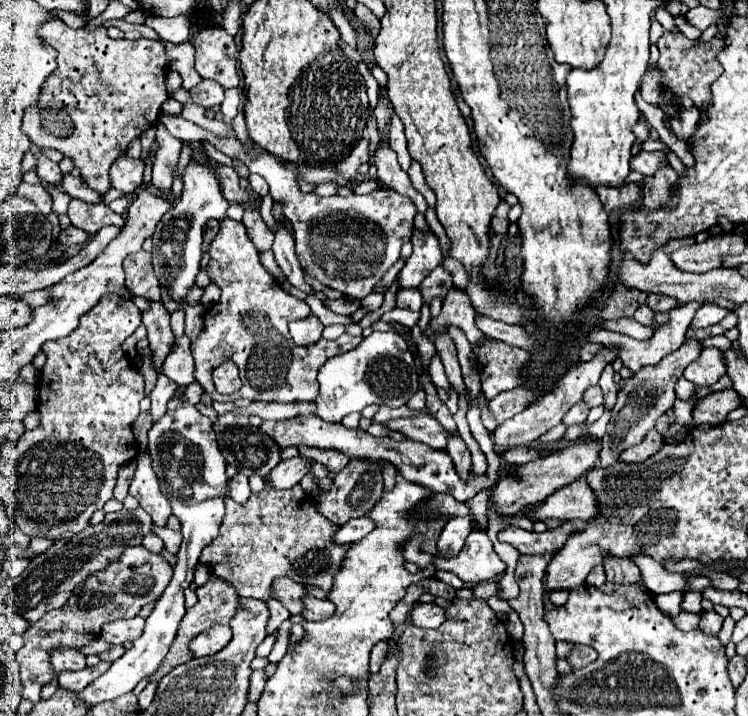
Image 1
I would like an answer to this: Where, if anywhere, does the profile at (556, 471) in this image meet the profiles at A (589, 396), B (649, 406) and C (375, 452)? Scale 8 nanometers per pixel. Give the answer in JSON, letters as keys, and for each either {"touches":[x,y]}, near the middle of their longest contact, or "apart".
{"A":"apart","B":{"touches":[598,452]},"C":{"touches":[494,487]}}

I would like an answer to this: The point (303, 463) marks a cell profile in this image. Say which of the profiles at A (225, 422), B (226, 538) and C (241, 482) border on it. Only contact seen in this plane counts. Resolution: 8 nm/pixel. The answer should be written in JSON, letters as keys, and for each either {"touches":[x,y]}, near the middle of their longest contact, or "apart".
{"A":{"touches":[273,469]},"B":{"touches":[275,487]},"C":"apart"}

